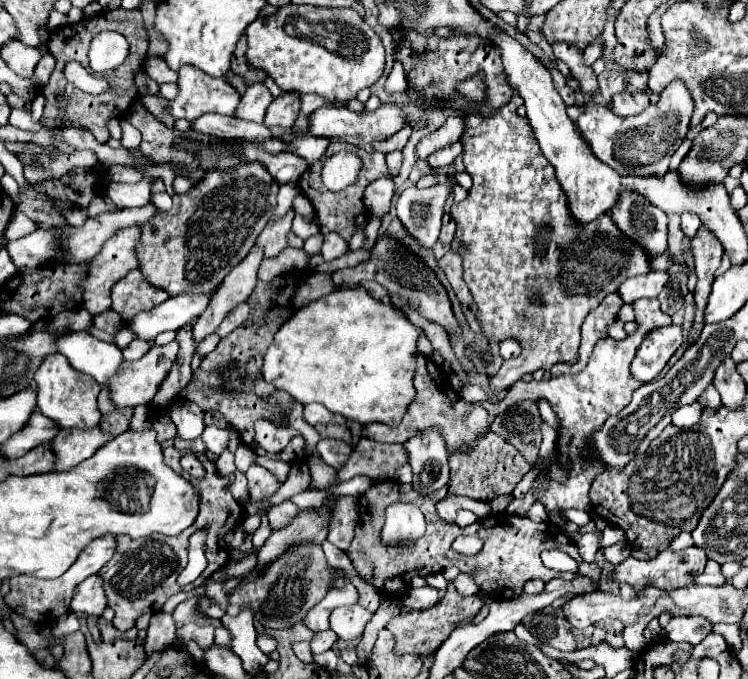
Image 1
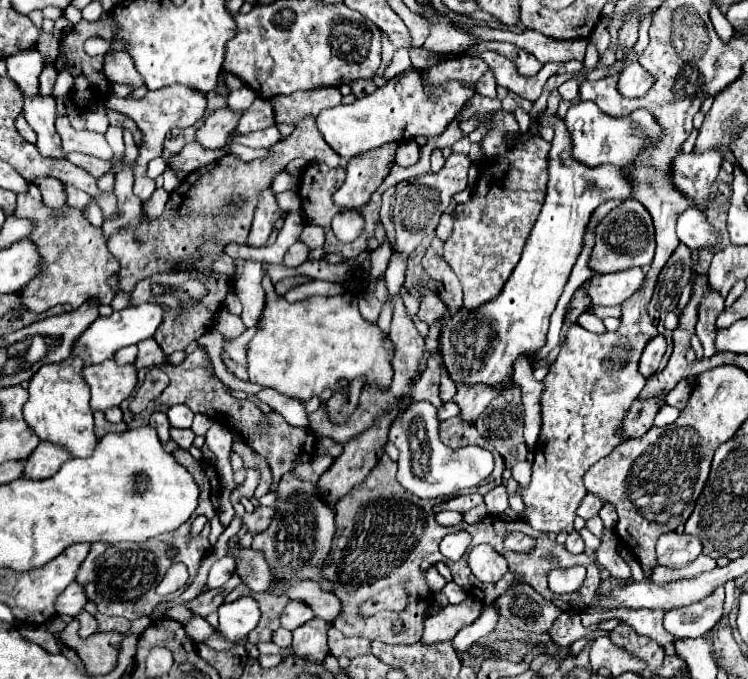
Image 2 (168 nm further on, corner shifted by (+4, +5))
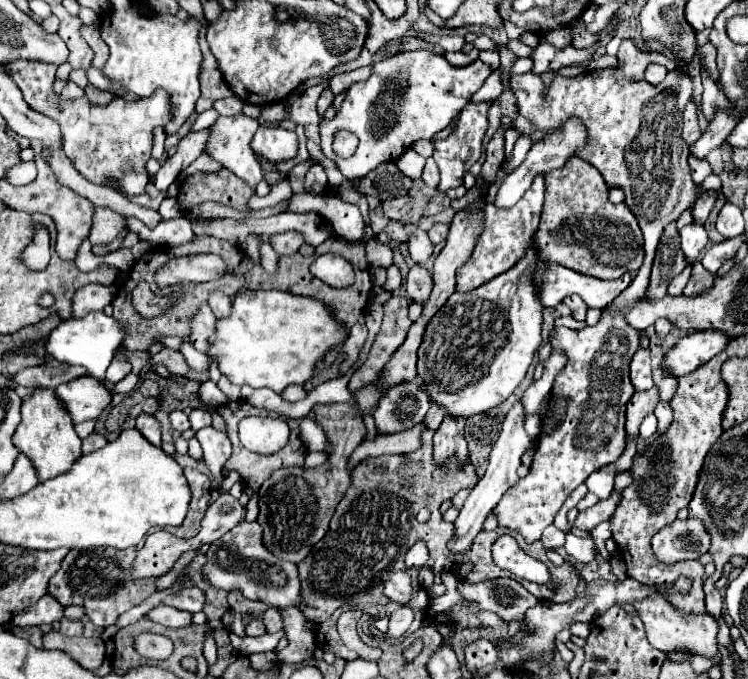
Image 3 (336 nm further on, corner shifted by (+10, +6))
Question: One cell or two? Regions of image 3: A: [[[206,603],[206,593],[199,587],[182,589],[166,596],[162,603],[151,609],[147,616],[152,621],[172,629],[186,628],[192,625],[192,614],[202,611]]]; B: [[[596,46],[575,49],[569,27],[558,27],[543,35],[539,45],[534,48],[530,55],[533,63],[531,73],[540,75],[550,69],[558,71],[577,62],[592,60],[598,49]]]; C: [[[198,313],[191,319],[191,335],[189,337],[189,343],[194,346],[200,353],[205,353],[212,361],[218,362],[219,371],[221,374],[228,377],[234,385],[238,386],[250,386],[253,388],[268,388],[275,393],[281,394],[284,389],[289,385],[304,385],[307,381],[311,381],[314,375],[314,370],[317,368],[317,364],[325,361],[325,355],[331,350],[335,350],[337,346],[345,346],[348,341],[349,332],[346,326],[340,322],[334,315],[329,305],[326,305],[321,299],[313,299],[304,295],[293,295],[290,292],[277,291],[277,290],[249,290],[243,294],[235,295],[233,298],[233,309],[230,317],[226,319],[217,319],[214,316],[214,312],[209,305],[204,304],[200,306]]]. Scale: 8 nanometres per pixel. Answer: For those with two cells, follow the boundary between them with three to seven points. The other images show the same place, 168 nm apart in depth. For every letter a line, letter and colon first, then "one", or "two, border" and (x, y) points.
A: two, border (162, 602), (177, 608), (191, 614)
B: two, border (542, 40), (558, 49), (571, 46)
C: two, border (217, 319), (215, 323), (215, 338), (209, 344), (207, 353)

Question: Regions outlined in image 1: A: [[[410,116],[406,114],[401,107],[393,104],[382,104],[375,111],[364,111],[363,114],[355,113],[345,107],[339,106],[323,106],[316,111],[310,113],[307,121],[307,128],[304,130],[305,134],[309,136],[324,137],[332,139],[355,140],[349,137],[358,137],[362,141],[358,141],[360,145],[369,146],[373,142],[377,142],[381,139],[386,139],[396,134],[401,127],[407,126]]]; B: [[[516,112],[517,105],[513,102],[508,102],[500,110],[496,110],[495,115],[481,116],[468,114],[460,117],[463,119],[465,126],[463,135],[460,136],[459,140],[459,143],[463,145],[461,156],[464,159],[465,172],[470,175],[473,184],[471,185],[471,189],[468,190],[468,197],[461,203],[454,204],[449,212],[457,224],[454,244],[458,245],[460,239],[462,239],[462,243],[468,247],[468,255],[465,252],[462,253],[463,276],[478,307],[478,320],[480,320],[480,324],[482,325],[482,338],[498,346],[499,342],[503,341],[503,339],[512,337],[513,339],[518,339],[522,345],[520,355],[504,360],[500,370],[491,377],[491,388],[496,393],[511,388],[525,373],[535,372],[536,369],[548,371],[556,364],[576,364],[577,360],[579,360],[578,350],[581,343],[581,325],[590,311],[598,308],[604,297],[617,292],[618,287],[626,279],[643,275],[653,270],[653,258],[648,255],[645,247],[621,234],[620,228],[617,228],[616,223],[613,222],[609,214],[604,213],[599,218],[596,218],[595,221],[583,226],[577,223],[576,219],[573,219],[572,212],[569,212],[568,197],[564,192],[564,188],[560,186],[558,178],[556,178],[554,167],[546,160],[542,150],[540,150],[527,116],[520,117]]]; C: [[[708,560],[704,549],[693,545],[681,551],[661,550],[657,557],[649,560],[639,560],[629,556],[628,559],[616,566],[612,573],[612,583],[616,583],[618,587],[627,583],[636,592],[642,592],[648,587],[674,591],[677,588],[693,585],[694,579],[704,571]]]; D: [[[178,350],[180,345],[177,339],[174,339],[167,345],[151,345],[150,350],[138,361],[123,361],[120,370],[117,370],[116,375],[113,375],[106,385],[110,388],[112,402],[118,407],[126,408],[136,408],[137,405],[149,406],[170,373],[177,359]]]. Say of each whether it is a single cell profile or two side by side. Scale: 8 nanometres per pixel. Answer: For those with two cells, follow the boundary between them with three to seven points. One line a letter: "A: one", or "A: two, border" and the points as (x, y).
A: one
B: one
C: one
D: one

